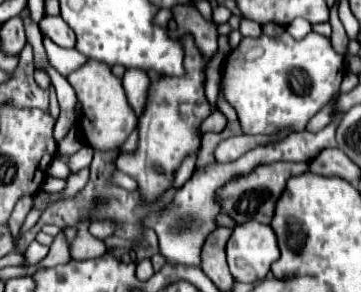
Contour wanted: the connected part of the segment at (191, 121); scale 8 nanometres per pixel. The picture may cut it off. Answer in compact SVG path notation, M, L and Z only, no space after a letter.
M192 35L182 37L184 43L184 77L162 77L158 83L150 85L150 97L144 115L140 117L140 145L134 153L120 153L116 159L116 167L128 175L132 175L138 181L138 189L142 191L144 199L154 199L162 191L168 189L168 183L164 175L160 177L154 167L160 165L168 175L182 163L182 159L188 153L194 153L200 149L200 137L198 137L198 125L202 119L210 115L210 105L204 95L204 59L198 53Z

